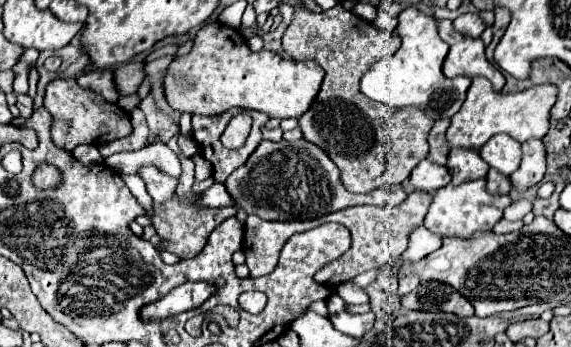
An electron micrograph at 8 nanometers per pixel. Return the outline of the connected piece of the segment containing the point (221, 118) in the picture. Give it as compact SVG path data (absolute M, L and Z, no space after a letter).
M229 110L229 112L223 112L219 116L193 116L193 138L201 146L203 158L213 164L213 178L215 178L215 182L225 182L227 176L235 168L239 168L241 164L245 164L245 160L249 158L249 154L263 140L261 126L269 120L267 114L251 110L253 128L251 128L251 134L249 134L245 146L239 148L239 150L229 150L229 148L225 148L221 144L219 138L221 138L225 126L229 124L229 120L235 114L237 114L235 110Z

